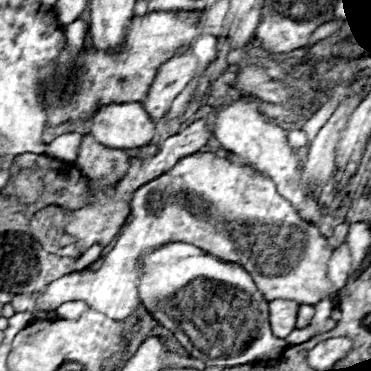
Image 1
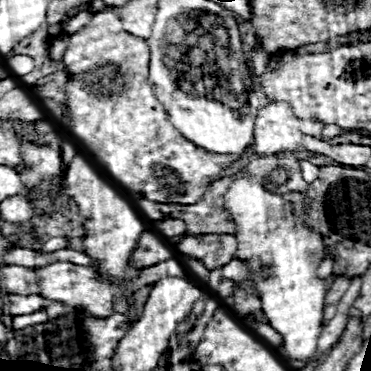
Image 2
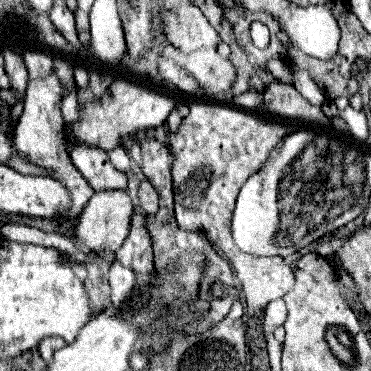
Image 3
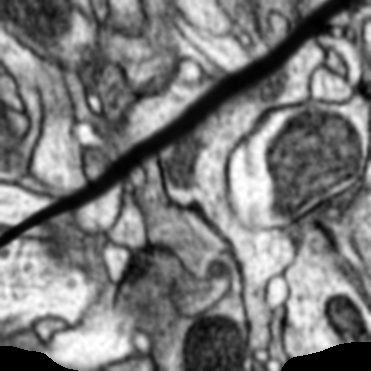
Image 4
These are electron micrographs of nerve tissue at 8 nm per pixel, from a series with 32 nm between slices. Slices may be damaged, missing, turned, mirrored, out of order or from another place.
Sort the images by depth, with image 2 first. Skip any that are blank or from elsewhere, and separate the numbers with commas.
2, 3, 4, 1

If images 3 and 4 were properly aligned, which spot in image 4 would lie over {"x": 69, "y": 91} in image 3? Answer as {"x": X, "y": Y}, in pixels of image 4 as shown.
{"x": 84, "y": 115}

